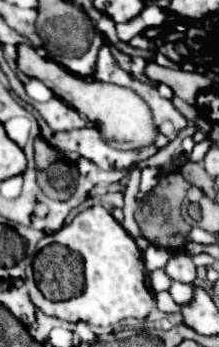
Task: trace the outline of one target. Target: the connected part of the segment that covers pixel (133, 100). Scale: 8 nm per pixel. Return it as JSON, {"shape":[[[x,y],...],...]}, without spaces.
{"shape":[[[26,43],[18,45],[18,67],[24,75],[40,79],[46,87],[54,91],[56,97],[66,101],[82,117],[94,123],[96,129],[100,129],[100,133],[104,135],[104,141],[116,149],[142,149],[152,145],[154,139],[158,137],[156,123],[152,121],[152,109],[148,109],[148,103],[132,89],[112,85],[112,83],[100,83],[100,81],[88,83],[78,75],[70,73],[68,69],[64,69],[62,65],[40,57],[36,49]]]}

